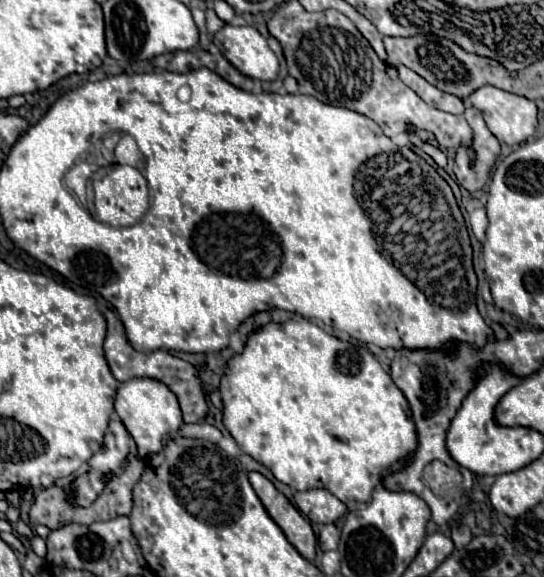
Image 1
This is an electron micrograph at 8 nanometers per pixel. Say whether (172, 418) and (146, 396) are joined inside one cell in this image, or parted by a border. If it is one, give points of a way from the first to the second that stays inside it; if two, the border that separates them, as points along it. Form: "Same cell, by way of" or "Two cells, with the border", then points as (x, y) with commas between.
Same cell, by way of (155, 409)

